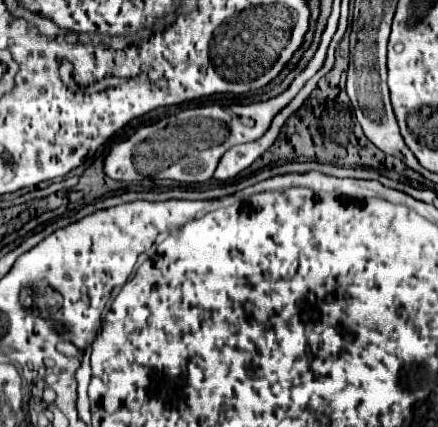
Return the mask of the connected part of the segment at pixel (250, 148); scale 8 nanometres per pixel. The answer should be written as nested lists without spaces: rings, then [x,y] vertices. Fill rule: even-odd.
[[[306,86],[300,90],[300,94],[274,118],[272,126],[268,128],[266,136],[262,136],[262,140],[250,142],[250,144],[238,144],[238,148],[230,148],[230,152],[226,152],[226,156],[222,156],[214,178],[218,180],[228,180],[234,178],[236,174],[240,174],[242,170],[246,170],[254,160],[258,160],[280,136],[282,126],[286,124],[286,120],[304,104],[306,100]]]

